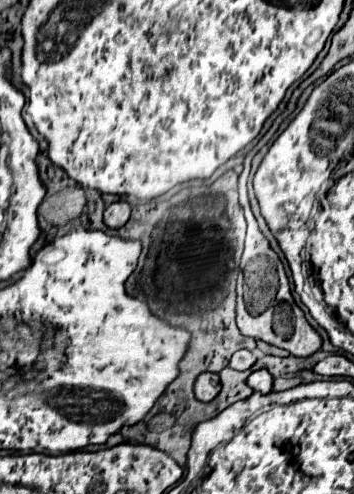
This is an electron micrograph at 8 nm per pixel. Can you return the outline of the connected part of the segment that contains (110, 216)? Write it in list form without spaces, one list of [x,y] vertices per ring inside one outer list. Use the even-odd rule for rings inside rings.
[[[127,201],[111,203],[105,209],[105,225],[111,229],[119,229],[129,221],[129,215],[131,215],[131,205]]]

